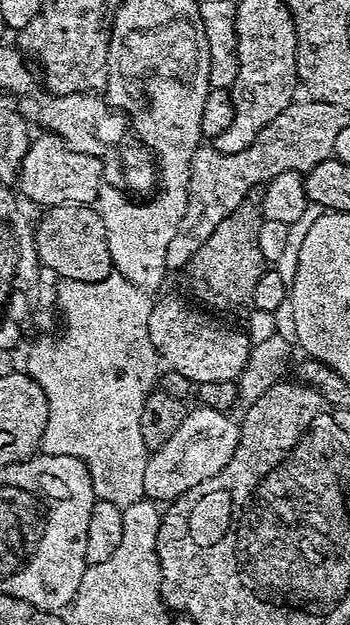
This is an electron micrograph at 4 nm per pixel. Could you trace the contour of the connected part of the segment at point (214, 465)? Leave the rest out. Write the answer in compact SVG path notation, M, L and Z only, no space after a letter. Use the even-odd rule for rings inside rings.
M208 406L192 407L185 422L161 447L147 457L145 493L156 502L170 502L193 490L197 482L205 482L217 474L235 456L241 435L240 425L224 409Z

